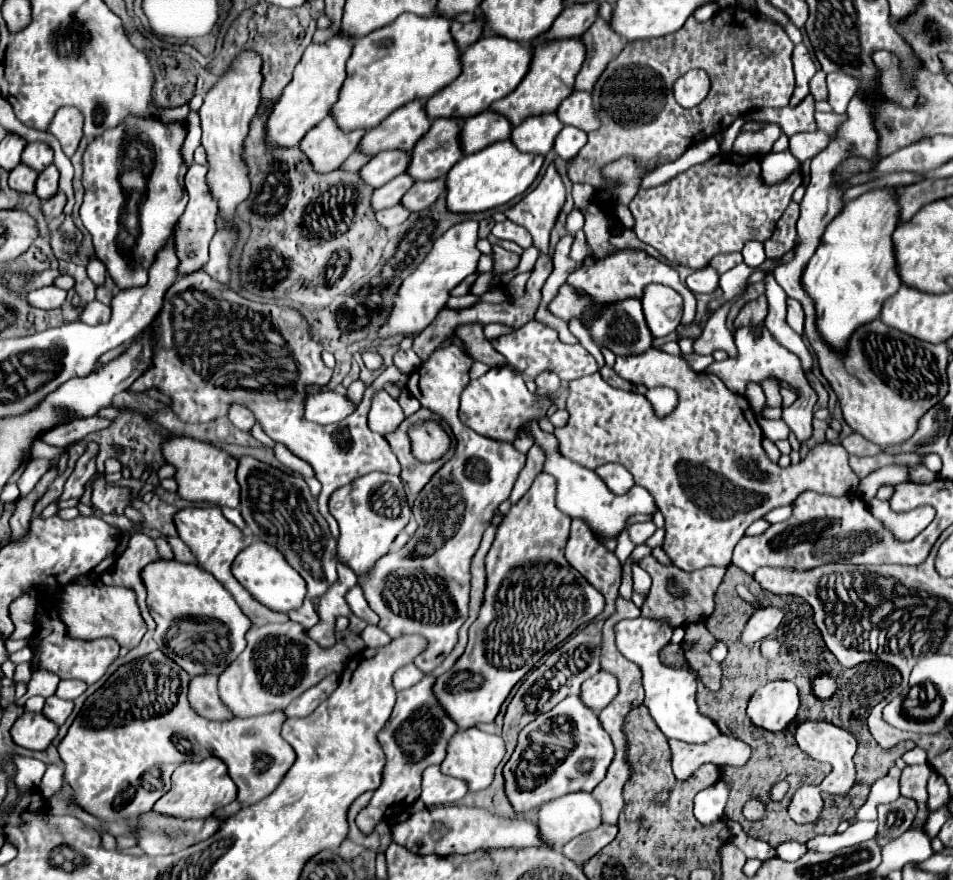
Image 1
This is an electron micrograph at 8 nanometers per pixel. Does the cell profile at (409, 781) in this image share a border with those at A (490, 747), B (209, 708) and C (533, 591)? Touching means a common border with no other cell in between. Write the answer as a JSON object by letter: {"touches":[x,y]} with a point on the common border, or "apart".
{"A":{"touches":[447,746]},"B":"apart","C":{"touches":[441,705]}}

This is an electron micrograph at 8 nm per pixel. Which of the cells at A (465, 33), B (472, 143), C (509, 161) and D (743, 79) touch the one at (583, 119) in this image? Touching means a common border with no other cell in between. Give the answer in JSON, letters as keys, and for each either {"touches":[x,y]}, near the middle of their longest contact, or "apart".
{"A":"apart","B":"apart","C":"apart","D":{"touches":[594,112]}}

